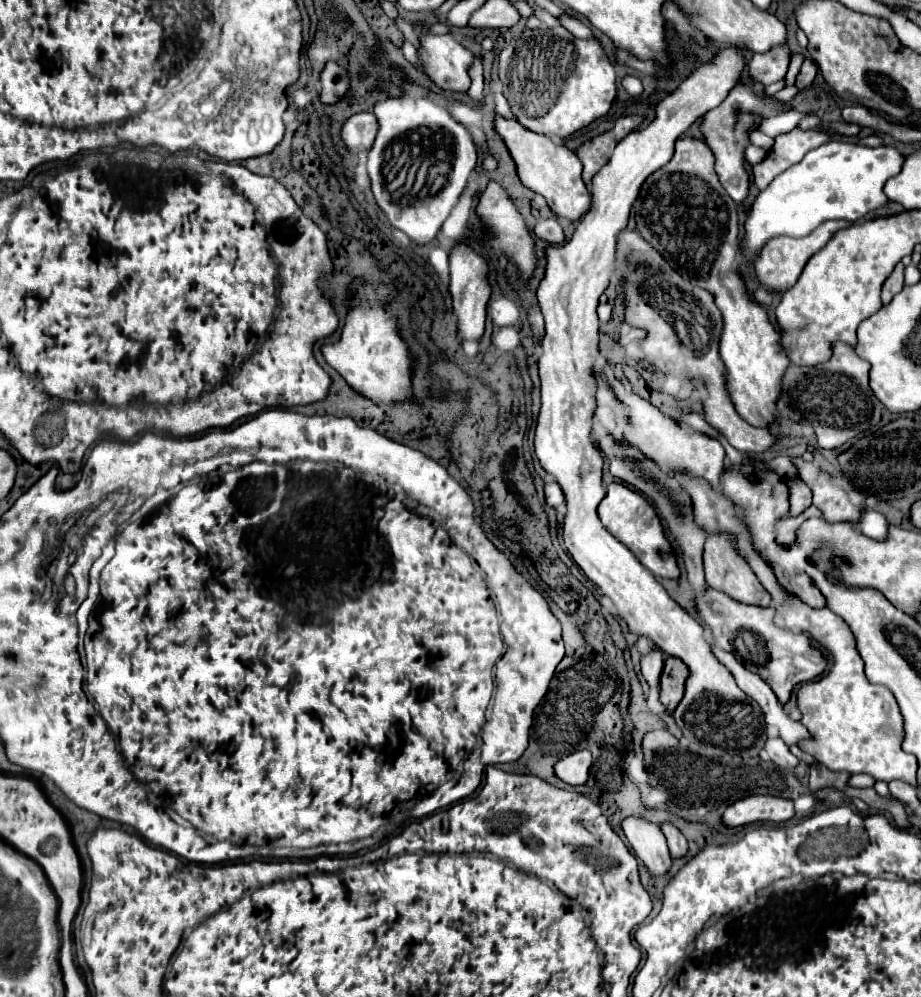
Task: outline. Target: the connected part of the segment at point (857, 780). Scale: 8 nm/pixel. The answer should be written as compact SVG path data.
M856 774L851 776L850 780L848 781L848 784L856 788L868 788L868 787L873 787L875 782L876 780L870 775Z

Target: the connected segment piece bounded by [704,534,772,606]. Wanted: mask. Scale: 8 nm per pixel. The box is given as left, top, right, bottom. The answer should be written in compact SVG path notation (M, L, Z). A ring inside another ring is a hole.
M710 534L704 544L704 570L706 570L706 584L742 604L754 606L770 606L772 598L768 596L766 588L756 580L756 574L748 568L748 562L740 558L734 550L734 538L726 534Z

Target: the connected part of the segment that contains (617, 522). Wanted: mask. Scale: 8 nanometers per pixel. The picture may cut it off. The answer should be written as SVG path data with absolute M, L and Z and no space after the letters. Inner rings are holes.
M612 482L608 486L606 498L600 502L598 506L598 516L604 524L604 528L616 538L620 540L638 560L644 568L648 568L658 580L678 580L680 578L680 568L676 562L676 556L672 552L672 546L668 542L668 538L664 536L662 524L654 512L654 508L636 492L628 490L626 486Z

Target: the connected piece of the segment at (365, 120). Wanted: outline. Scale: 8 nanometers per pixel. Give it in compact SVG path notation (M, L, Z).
M360 112L346 120L342 128L342 140L352 152L358 152L360 146L370 148L378 132L378 120L374 112Z

